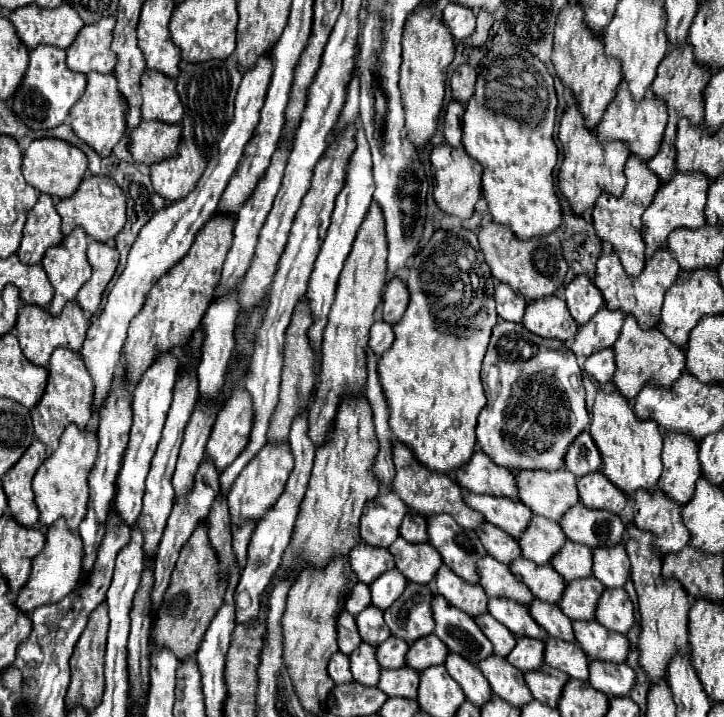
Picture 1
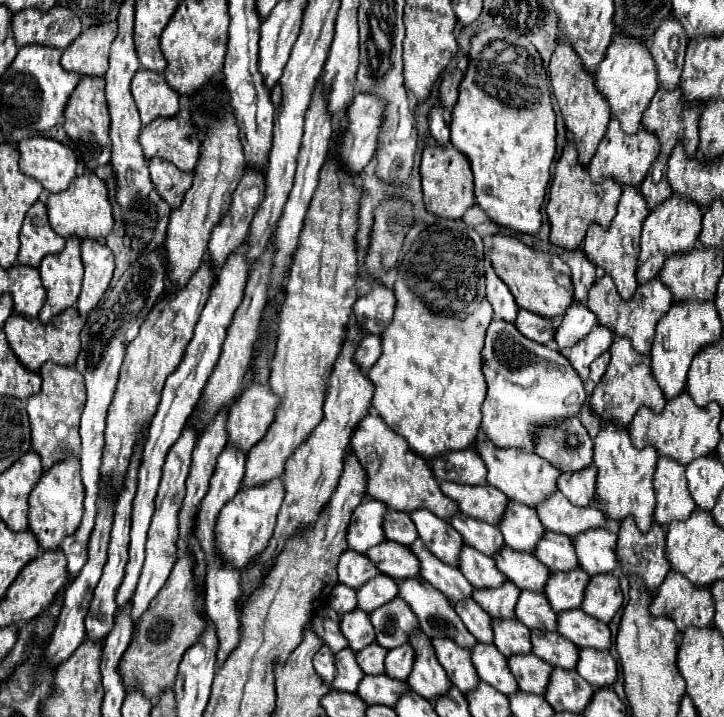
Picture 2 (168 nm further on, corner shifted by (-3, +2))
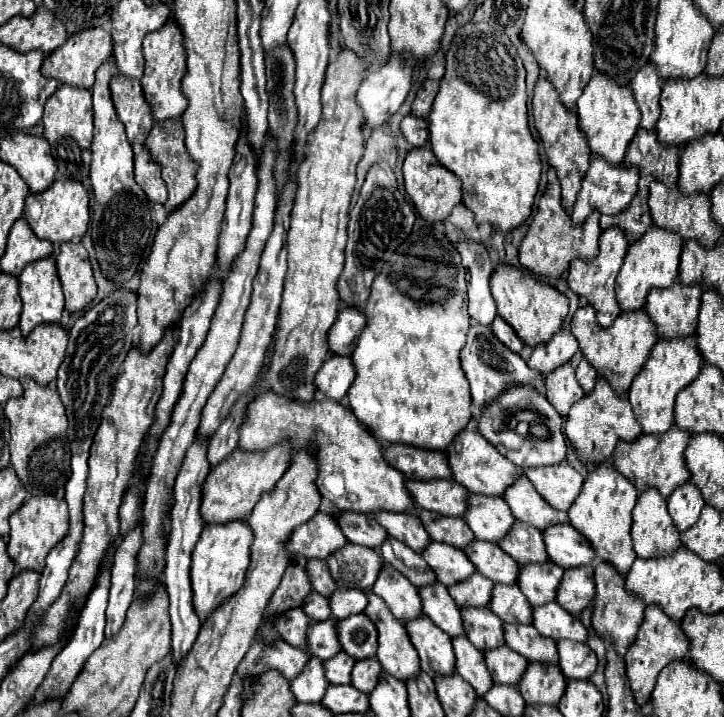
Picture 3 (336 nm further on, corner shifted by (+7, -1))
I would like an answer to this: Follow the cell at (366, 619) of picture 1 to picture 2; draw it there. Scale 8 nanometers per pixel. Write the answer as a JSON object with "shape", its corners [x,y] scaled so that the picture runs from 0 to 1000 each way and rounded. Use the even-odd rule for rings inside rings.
{"shape":[[[489,849],[483,855],[475,855],[470,874],[472,874],[472,886],[481,894],[481,905],[497,908],[511,897],[517,897],[517,874],[511,872],[511,861],[506,852]]]}

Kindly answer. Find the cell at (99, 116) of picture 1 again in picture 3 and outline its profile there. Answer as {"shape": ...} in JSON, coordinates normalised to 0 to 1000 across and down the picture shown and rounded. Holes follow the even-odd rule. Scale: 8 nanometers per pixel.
{"shape":[[[86,117],[66,137],[58,173],[61,173],[61,192],[66,195],[72,206],[72,218],[77,218],[77,226],[80,226],[80,243],[97,251],[119,254],[124,243],[124,226],[127,226],[124,201],[127,201],[127,184],[130,184],[124,126]]]}

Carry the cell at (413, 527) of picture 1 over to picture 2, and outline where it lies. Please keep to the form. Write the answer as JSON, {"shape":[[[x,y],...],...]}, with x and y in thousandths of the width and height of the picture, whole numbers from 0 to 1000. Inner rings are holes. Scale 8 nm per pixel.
{"shape":[[[541,710],[533,713],[528,738],[533,741],[533,752],[550,755],[552,760],[566,760],[577,749],[572,729],[566,727],[564,715],[550,715],[550,713],[541,713]]]}

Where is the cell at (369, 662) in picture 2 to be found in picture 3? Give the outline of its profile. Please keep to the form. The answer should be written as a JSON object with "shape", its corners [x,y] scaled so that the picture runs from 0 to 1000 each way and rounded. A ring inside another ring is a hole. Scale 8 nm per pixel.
{"shape":[[[467,912],[464,918],[456,918],[448,923],[448,932],[453,934],[453,948],[459,954],[483,954],[486,948],[486,932],[494,921],[481,918],[478,912]]]}

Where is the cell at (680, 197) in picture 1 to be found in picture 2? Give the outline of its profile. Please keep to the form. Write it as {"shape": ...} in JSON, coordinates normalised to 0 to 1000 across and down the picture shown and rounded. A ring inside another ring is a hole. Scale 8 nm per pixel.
{"shape":[[[925,275],[914,286],[909,286],[890,308],[887,317],[887,331],[884,331],[884,358],[881,358],[881,372],[878,372],[878,392],[881,397],[909,386],[909,378],[914,375],[917,364],[928,356],[942,356],[950,353],[953,347],[961,344],[964,328],[967,328],[967,314],[970,314],[970,291],[959,286],[956,280],[945,280],[936,275]]]}

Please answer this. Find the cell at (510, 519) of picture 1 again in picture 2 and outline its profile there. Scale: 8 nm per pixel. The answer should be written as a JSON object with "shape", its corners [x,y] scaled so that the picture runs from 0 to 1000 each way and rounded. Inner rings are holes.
{"shape":[[[608,674],[608,682],[616,693],[627,696],[635,715],[641,715],[644,721],[655,721],[660,727],[671,727],[677,732],[688,732],[702,704],[702,693],[677,676],[649,679],[649,676]]]}

